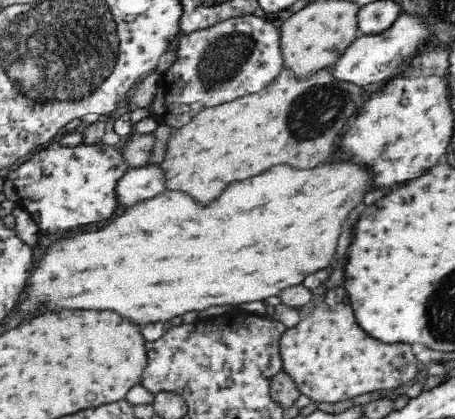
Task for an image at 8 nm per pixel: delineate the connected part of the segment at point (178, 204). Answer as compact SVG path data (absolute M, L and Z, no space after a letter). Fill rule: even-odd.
M352 159L330 161L312 169L296 169L286 163L270 167L264 175L228 183L210 203L200 203L184 191L168 189L130 206L122 217L116 217L100 231L54 243L38 269L32 269L28 299L22 303L22 311L30 311L36 301L50 297L50 309L114 309L136 323L150 323L194 309L200 311L208 305L239 306L278 296L284 288L302 284L310 273L332 265L340 229L350 211L374 187L374 173L368 164Z

